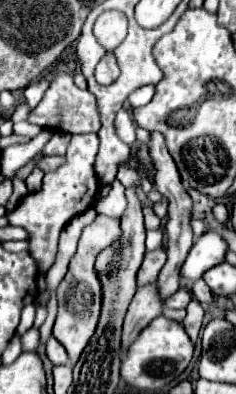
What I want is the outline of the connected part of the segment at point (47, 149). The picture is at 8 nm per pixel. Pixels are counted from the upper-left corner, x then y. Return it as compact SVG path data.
M56 132L52 136L52 140L48 142L48 146L44 146L44 154L52 156L52 154L66 154L66 148L68 148L68 142L70 142L70 134L60 134Z

